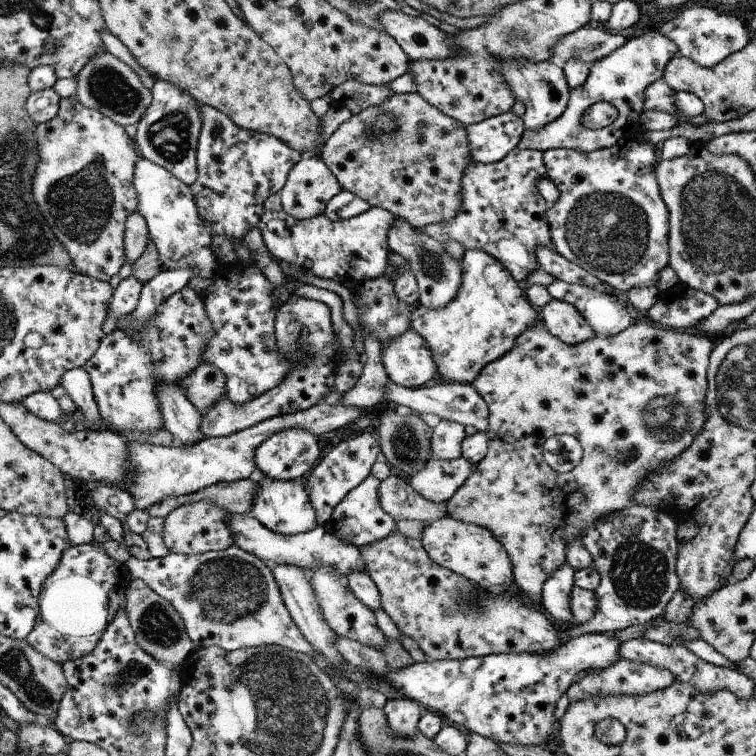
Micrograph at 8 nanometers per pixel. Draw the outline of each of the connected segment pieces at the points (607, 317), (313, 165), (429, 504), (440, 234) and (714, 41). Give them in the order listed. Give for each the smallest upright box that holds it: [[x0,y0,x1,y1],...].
[[546,279,635,337],[279,156,343,219],[380,475,447,523],[424,148,553,285],[659,4,750,68]]

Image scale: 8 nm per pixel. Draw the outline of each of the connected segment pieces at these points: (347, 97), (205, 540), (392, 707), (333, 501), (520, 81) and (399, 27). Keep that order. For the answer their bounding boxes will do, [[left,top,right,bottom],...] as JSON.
[[329,80,392,115],[161,501,235,555],[383,697,423,737],[306,428,381,526],[501,61,570,131],[378,10,457,61]]

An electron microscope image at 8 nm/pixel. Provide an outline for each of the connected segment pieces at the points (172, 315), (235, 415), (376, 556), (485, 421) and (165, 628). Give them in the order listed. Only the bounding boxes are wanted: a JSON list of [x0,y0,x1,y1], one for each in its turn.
[[83,286,213,433],[201,294,339,439],[359,531,561,661],[383,381,489,432],[125,579,196,667]]

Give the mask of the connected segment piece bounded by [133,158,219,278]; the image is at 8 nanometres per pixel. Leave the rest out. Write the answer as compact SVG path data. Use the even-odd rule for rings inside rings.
M144 158L138 160L133 178L134 189L140 198L137 212L145 219L149 240L154 242L158 250L162 270L189 267L195 275L211 278L219 261L210 248L213 236L208 224L199 215L193 190L160 165Z

